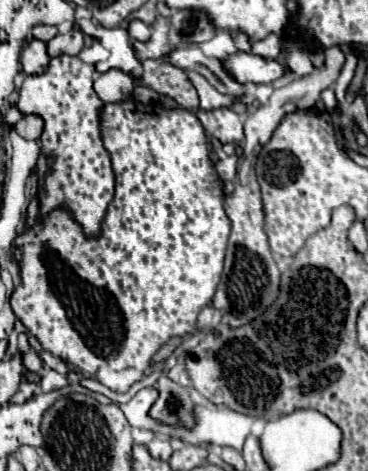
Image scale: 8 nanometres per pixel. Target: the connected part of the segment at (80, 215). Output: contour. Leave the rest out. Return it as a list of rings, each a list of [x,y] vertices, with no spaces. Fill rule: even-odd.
[[[60,55],[48,63],[42,75],[28,75],[18,91],[18,109],[24,115],[40,115],[44,119],[44,133],[40,137],[42,153],[36,163],[38,171],[38,197],[40,197],[40,217],[56,207],[68,207],[74,219],[84,227],[86,235],[98,235],[100,223],[104,219],[106,207],[114,197],[114,173],[110,165],[110,155],[100,139],[100,107],[104,105],[96,91],[92,89],[94,65],[80,61],[78,57]]]

